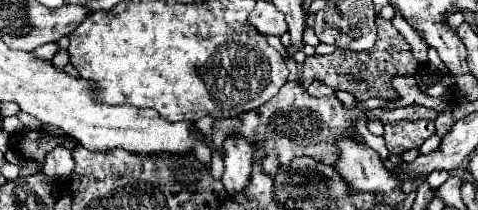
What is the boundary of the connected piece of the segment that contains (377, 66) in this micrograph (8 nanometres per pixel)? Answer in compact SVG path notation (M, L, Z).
M377 16L377 42L367 52L343 52L335 50L329 56L309 56L302 65L302 84L307 89L315 80L325 82L333 90L345 90L355 96L355 100L367 98L383 98L383 100L397 100L399 94L391 86L395 76L415 76L419 70L419 62L411 54L411 46L407 40L395 30L395 26Z

